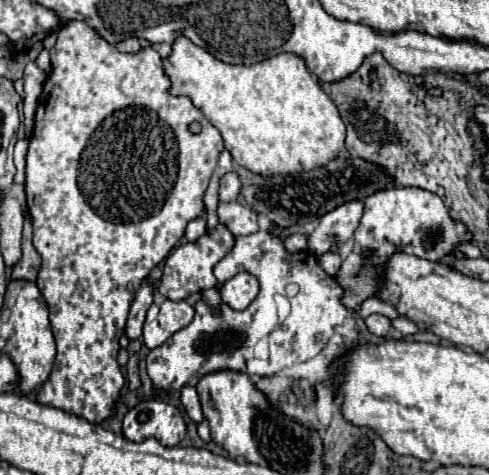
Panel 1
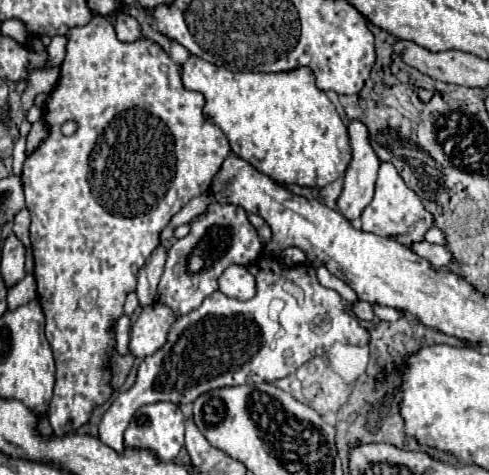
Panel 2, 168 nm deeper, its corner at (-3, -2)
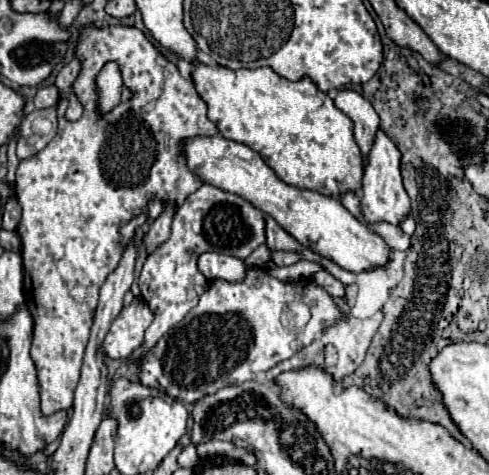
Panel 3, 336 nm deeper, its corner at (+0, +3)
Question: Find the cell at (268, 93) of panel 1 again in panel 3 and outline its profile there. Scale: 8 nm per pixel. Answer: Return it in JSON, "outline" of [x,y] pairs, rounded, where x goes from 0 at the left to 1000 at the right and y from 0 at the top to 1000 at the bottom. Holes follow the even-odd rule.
{"outline":[[[417,133],[393,137],[393,171],[405,192],[405,200],[425,221],[425,246],[442,259],[454,288],[487,297],[532,322],[532,331],[544,339],[560,364],[585,381],[589,389],[650,402],[658,411],[691,415],[703,402],[728,402],[740,389],[740,331],[736,314],[720,284],[720,255],[699,238],[683,213],[654,192],[642,171],[630,162],[618,162],[613,171],[585,171],[552,141],[532,145],[487,145],[474,149],[466,141],[434,141]]]}

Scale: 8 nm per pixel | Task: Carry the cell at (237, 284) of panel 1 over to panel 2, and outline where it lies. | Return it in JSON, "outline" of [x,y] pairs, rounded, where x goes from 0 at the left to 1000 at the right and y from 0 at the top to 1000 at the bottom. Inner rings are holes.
{"outline":[[[489,556],[464,560],[444,594],[448,594],[448,611],[468,627],[509,632],[521,619],[521,585],[517,585],[517,577],[509,573],[509,564],[489,560]]]}

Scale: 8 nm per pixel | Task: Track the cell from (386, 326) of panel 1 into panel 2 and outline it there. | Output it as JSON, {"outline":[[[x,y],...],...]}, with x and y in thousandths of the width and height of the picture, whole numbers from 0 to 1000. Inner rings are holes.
{"outline":[[[730,632],[726,640],[718,640],[718,653],[726,657],[726,665],[730,669],[738,669],[738,674],[763,674],[763,653],[759,653],[759,640],[755,636],[738,636],[738,632]]]}

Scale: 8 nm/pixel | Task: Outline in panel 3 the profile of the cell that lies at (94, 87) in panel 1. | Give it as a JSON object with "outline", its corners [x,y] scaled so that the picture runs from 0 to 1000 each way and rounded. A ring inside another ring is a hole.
{"outline":[[[176,53],[155,86],[151,120],[164,128],[164,154],[147,179],[151,200],[172,221],[172,242],[160,255],[135,255],[131,238],[139,208],[119,213],[119,280],[115,288],[70,331],[41,339],[33,360],[33,423],[45,436],[45,461],[37,495],[45,503],[49,545],[49,625],[70,667],[70,718],[65,756],[78,768],[86,869],[106,874],[115,865],[139,865],[147,857],[151,819],[164,798],[164,773],[172,735],[180,722],[188,667],[200,638],[200,613],[209,592],[241,562],[249,524],[274,503],[274,491],[303,461],[303,427],[356,423],[356,436],[372,432],[405,389],[417,381],[389,364],[372,305],[389,288],[434,288],[446,280],[442,263],[421,246],[421,217],[401,196],[393,171],[380,171],[364,141],[344,128],[303,78],[262,53],[196,57]],[[217,128],[241,128],[249,145],[249,175],[266,192],[262,213],[245,213],[217,246],[200,246],[192,229],[192,162]],[[262,482],[262,495],[249,486]]]}

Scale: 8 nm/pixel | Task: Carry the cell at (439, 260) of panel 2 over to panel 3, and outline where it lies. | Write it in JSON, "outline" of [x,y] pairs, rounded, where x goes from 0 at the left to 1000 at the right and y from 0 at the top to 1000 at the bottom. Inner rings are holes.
{"outline":[[[769,469],[765,486],[802,520],[814,528],[838,528],[838,495],[830,495],[818,478],[798,474],[798,469]]]}

